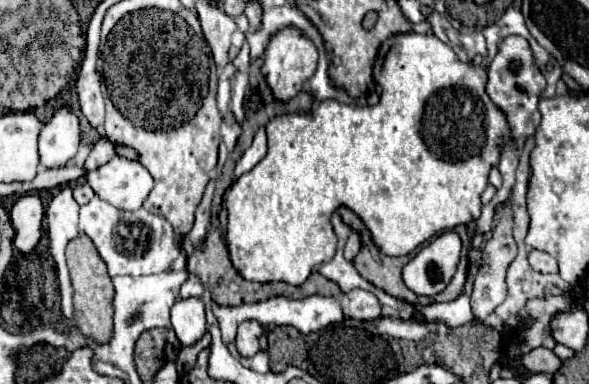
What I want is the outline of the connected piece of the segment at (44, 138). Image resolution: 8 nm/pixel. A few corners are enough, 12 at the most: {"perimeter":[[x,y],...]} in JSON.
{"perimeter":[[59,109],[39,135],[41,165],[65,167],[79,147],[79,119]]}

